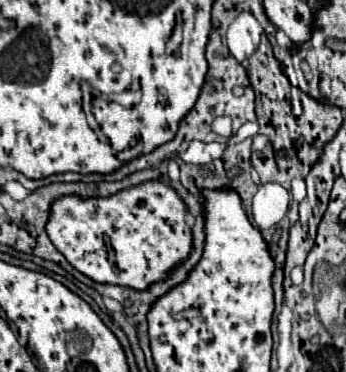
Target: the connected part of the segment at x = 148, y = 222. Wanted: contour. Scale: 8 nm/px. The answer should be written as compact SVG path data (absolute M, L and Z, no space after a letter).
M160 180L132 186L108 198L64 196L52 204L46 232L58 252L88 278L134 290L146 290L146 286L166 280L192 250L186 204L170 184Z

